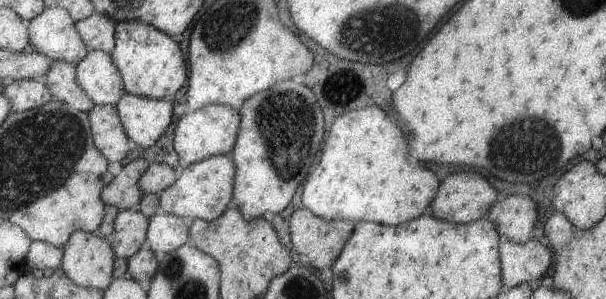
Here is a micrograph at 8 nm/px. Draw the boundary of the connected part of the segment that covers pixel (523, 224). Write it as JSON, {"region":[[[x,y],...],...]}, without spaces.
{"region":[[[506,196],[489,206],[486,217],[499,236],[515,243],[525,243],[532,236],[536,206],[526,196]]]}

